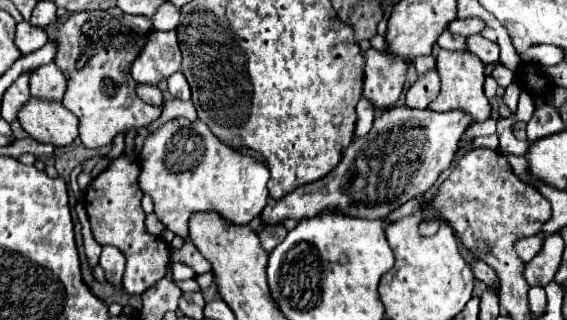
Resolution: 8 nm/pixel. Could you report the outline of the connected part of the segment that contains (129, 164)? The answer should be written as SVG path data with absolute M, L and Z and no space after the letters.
M120 155L106 171L92 179L86 189L84 203L92 225L94 239L100 245L114 245L126 257L124 289L128 293L142 293L166 275L170 265L170 245L160 235L150 235L144 227L146 213L140 207L142 189L138 187L138 161Z

